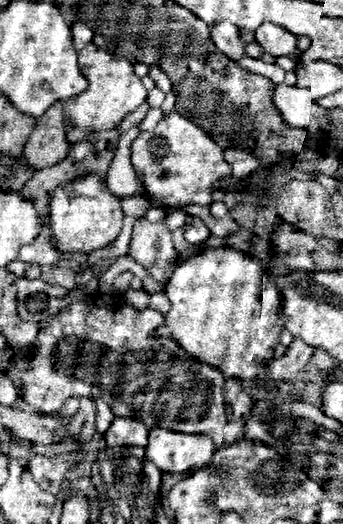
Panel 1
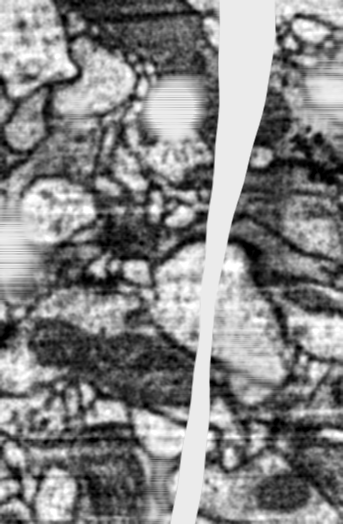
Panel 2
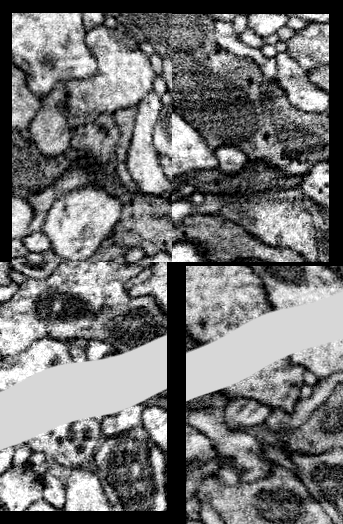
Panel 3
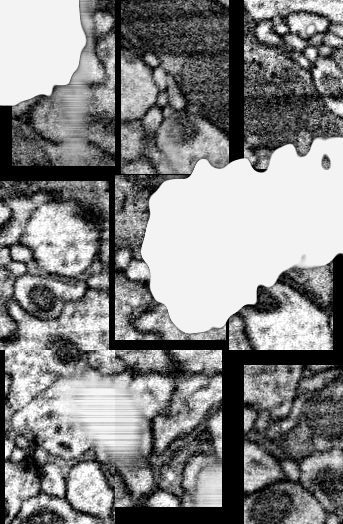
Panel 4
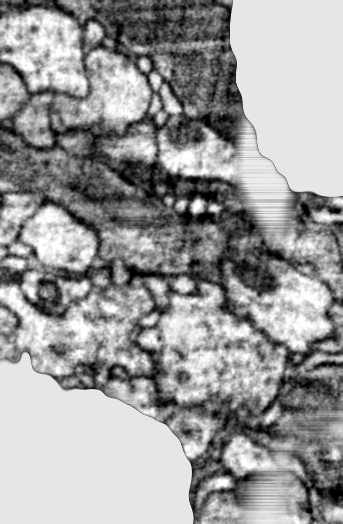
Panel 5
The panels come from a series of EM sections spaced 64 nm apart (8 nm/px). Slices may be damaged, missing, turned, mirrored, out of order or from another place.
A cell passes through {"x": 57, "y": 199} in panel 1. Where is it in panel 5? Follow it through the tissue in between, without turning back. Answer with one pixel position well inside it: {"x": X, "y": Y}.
{"x": 60, "y": 242}

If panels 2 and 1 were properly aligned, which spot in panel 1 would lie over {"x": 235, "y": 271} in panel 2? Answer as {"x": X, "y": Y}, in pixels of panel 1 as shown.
{"x": 226, "y": 284}

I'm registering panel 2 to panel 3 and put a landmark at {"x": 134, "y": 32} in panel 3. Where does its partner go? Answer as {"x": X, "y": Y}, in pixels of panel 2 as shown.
{"x": 121, "y": 44}

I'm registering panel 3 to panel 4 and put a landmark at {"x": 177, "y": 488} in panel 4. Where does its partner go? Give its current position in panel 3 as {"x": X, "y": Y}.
{"x": 199, "y": 512}

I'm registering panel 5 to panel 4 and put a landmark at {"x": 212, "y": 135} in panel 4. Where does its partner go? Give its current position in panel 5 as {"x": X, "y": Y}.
{"x": 206, "y": 136}

